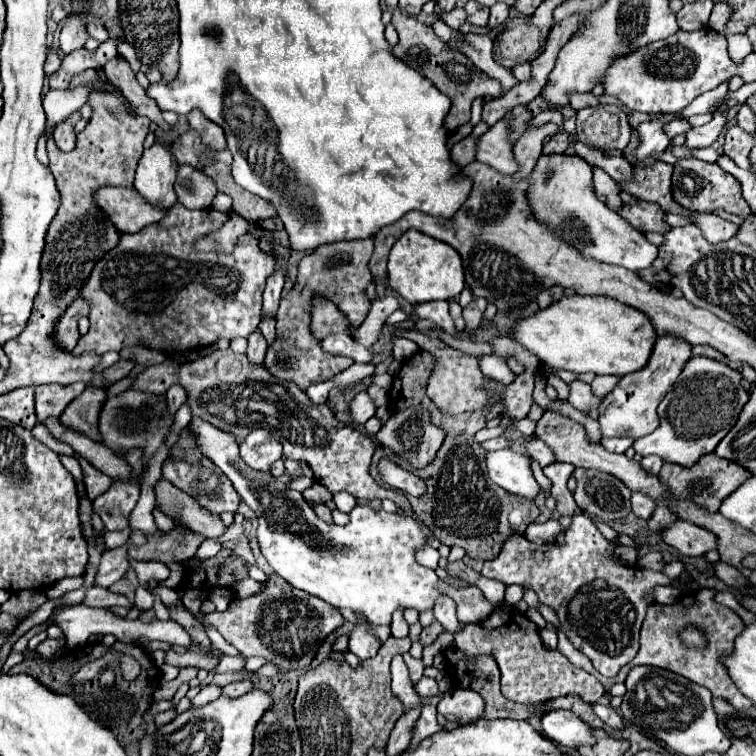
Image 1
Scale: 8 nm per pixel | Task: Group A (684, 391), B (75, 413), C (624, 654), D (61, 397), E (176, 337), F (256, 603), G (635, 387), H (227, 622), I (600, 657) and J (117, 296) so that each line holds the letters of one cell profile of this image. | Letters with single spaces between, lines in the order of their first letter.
A
B
C I
D
E J
F H
G

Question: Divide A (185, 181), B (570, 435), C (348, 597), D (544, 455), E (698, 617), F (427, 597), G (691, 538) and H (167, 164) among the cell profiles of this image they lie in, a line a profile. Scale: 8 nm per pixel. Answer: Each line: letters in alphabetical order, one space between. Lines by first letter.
A
B
C F
D
E
G
H

